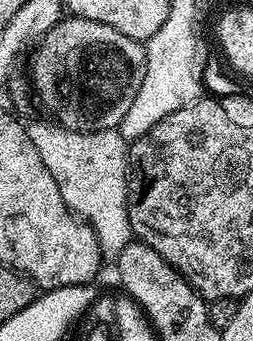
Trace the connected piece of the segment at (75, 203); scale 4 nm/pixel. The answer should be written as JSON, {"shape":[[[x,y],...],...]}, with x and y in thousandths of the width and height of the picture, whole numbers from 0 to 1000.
{"shape":[[[138,352],[126,364],[103,367],[115,416],[130,416],[130,428],[146,428],[146,452],[162,452],[162,475],[178,475],[178,499],[194,499],[194,510],[209,510],[209,534],[225,534],[225,557],[241,557],[241,581],[257,581],[257,592],[277,604],[285,622],[312,642],[344,648],[356,669],[383,686],[391,736],[407,742],[411,754],[466,757],[478,733],[494,733],[494,721],[522,713],[526,704],[502,625],[506,413],[490,411],[482,393],[462,381],[292,387],[269,375],[245,375],[225,361],[170,352]]]}

